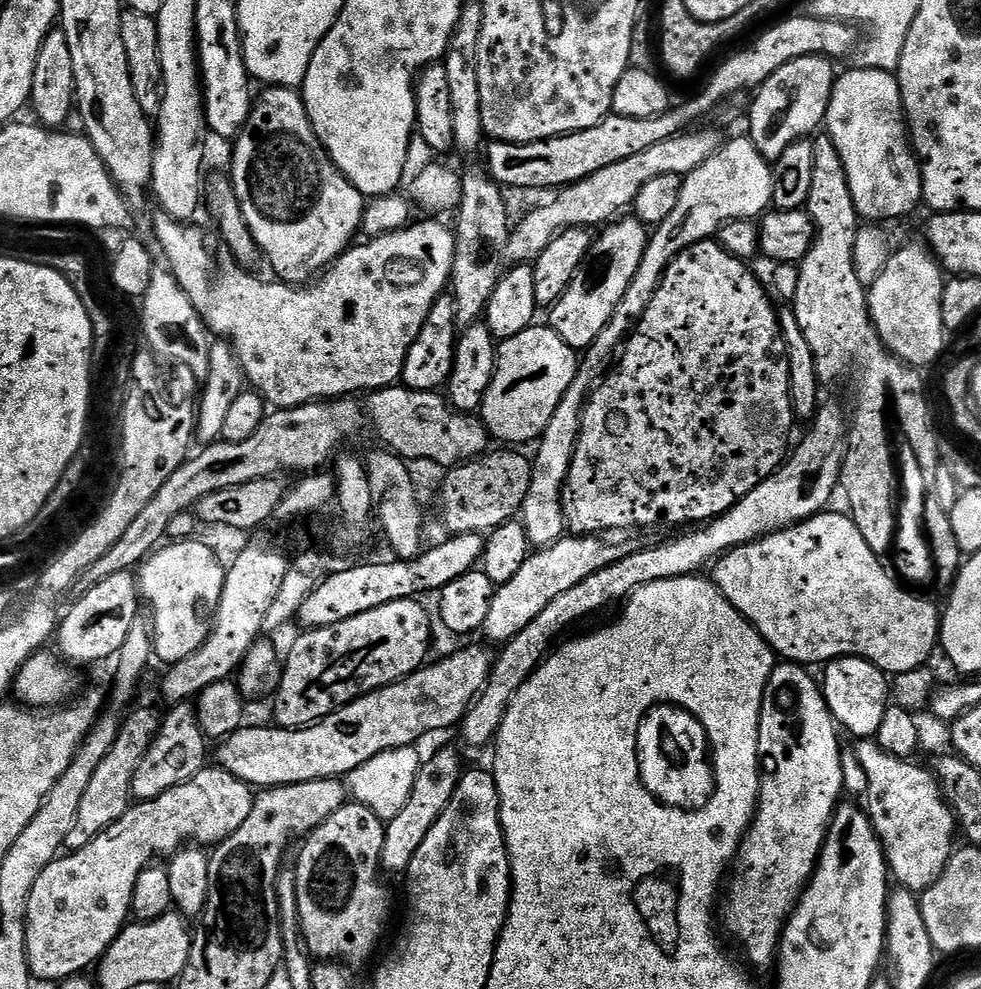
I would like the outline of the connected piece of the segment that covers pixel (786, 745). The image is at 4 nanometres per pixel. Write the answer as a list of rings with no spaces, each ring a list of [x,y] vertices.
[[[780,662],[773,668],[768,679],[768,685],[764,691],[762,710],[760,711],[760,725],[758,726],[758,738],[760,739],[760,800],[756,803],[756,814],[752,817],[752,825],[748,827],[748,832],[744,835],[744,843],[740,845],[739,853],[734,861],[736,877],[732,881],[730,881],[731,879],[727,881],[726,892],[728,888],[728,897],[725,900],[723,897],[722,900],[722,908],[724,904],[724,928],[744,947],[749,962],[756,968],[769,967],[768,969],[771,969],[777,963],[780,950],[780,934],[784,927],[788,925],[788,917],[796,911],[796,906],[800,903],[800,897],[804,895],[804,889],[807,888],[812,873],[816,870],[816,864],[820,861],[820,851],[828,833],[828,823],[832,821],[832,815],[836,813],[836,806],[841,803],[842,793],[844,792],[842,762],[840,761],[841,733],[838,731],[836,719],[833,718],[832,712],[828,708],[823,687],[818,683],[817,677],[815,680],[808,672],[811,671],[805,665]]]

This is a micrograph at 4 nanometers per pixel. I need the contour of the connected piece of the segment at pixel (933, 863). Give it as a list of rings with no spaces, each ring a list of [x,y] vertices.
[[[872,738],[861,739],[855,750],[868,779],[866,811],[884,845],[891,875],[899,887],[923,894],[944,873],[952,857],[952,843],[958,837],[956,815],[929,769],[927,772],[911,759],[883,752]]]

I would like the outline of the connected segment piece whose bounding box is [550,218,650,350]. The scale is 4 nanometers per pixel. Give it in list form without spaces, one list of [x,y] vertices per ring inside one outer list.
[[[635,218],[624,219],[609,223],[601,231],[605,232],[595,237],[586,267],[576,273],[564,297],[550,309],[550,327],[560,335],[562,342],[577,350],[587,350],[594,338],[602,334],[618,302],[622,302],[622,294],[626,294],[630,278],[634,278],[638,271],[638,262],[642,262],[642,254],[648,245],[649,229]]]

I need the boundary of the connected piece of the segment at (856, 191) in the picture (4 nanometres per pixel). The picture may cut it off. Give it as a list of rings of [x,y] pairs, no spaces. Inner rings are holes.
[[[853,66],[849,72],[841,71],[836,77],[836,85],[830,98],[827,135],[832,137],[834,146],[846,166],[846,178],[850,182],[850,194],[854,198],[856,215],[868,222],[896,220],[921,203],[924,191],[920,177],[920,162],[916,159],[906,127],[904,103],[900,97],[900,83],[891,72],[877,68]]]

